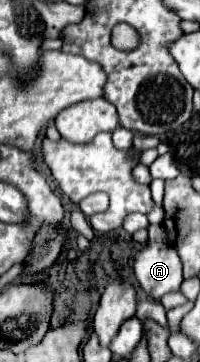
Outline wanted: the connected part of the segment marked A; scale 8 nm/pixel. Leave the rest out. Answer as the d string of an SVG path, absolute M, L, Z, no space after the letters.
M151 242L147 248L139 250L135 254L133 270L137 282L153 300L177 292L183 282L181 260L173 248L167 248L167 244Z

